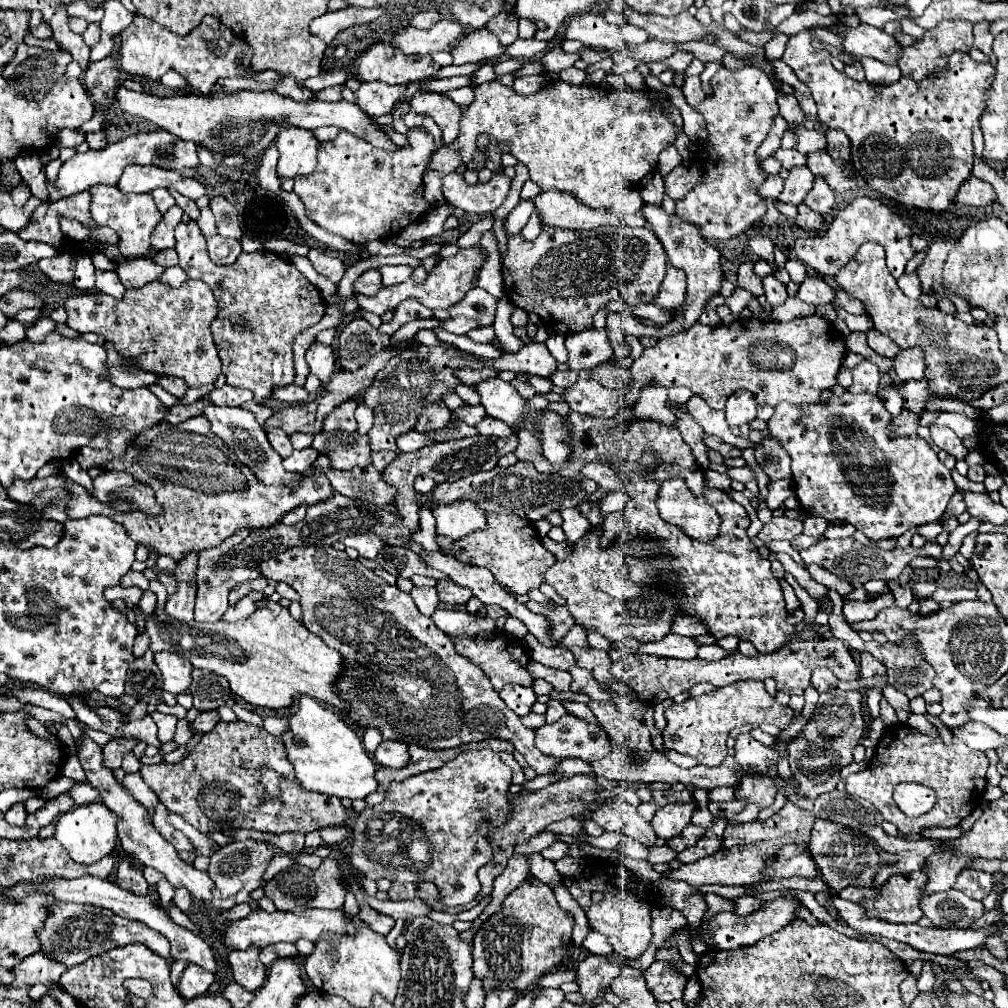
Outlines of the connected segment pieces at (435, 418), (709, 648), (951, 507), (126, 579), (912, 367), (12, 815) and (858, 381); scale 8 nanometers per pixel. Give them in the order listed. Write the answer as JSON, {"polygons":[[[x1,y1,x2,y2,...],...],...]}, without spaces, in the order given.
{"polygons":[[[445,405,427,407,427,409,423,409,423,413,421,413,415,429,417,429,419,433,423,433,423,431,427,431,427,429,441,429,441,427,445,427,445,423,449,421,449,417,451,417,451,411,449,411]],[[703,645,697,651,697,657,705,659,705,661,719,661,719,659,723,659,727,655,731,655,731,651,725,651,719,645]],[[957,491,957,493,951,497,951,501,949,501,949,505,947,505,947,509,945,509,945,513,943,513,943,517,941,517,939,521,945,523,949,517,959,517,963,511,965,511,965,501,963,501,961,491]],[[131,571,131,573,125,573,123,577,121,577,121,583,119,583,121,587,139,587,139,589,143,589,143,591,147,591,149,589,149,581,143,577,143,573,139,573,139,571]],[[919,347,911,349,901,349,895,359,895,373,901,381,911,381,911,379,923,379,925,377,925,363,923,363,923,351]],[[15,803,7,813,5,813,5,819,11,823,11,825,25,825,25,817,27,817,27,811,25,811,25,805,23,803]],[[861,361,853,369,853,383,849,393,877,393,879,391,879,371,871,361]]]}

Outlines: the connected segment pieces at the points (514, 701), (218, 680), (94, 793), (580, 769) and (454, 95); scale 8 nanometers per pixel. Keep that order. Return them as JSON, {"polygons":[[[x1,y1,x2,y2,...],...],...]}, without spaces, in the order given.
{"polygons":[[[505,685,501,691,499,691,501,699,507,703,509,709,513,709,519,717,527,715,531,711,531,705,535,703,535,693,531,687,523,687,523,685]],[[195,669,191,695,193,695,193,707,197,711,211,711,229,701,231,689,223,677]],[[88,782,77,783,69,791,68,794,74,800,75,805,87,805,89,803,101,801,101,797,97,789]],[[563,759,561,765,553,771,553,775,559,775,561,779,569,779,577,773,591,773,591,765,581,759]],[[471,87,455,89,455,91,446,92,444,95,449,95,457,105,465,105,465,107,469,107,475,101,475,93]]]}

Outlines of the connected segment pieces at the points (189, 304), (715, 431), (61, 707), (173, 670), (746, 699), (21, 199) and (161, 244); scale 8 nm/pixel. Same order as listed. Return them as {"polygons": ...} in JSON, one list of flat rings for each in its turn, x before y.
{"polygons":[[[159,281,145,283,139,289,127,289,121,299,113,299,101,291,89,291,73,295,65,301,67,311,67,325,81,333,103,333,115,343,115,349,121,355,129,355,137,365,153,371,157,375,177,375,187,381,187,385,207,385,215,383,217,375,221,373,221,359,217,355,217,345,211,337,211,321,217,317,217,301,213,291,203,281,185,281,181,287,171,289]],[[693,395,689,401,687,401,687,409,691,413,691,417,699,423,699,427,707,433,707,435,717,435,721,437,725,443,731,443,731,445,737,445,741,447,741,437,739,435,733,435,729,431,725,417,725,412,722,410,715,410,709,407,701,397]],[[19,689,17,699,21,703,33,703,33,705,60,713,66,719,76,717,74,710,64,698,43,689]],[[163,651,163,653,155,653,155,663,161,669,165,691,179,695,179,693,185,693,189,689,193,667,189,665,187,659,183,659,177,653]],[[737,681,733,685,703,693,699,697,689,697,679,705,669,707,669,711,665,711,667,727,663,731,663,747,689,755,697,759,699,765,717,767,727,757,725,741,729,737,729,731,737,725,771,723,779,729,787,729,793,717,795,713,791,711,791,707,783,707,773,697,769,697,763,681]],[[21,183,21,185,17,185,11,191,11,197,13,197,13,203,15,205,25,205,25,201,31,197,31,191,29,191,29,187,25,183]],[[177,205,171,207,171,209,163,215,161,223,157,225,157,229,155,229,153,235,151,235,151,245,153,245,157,251,175,247,175,227,179,225,181,215,183,215,183,213,181,213,181,209,179,209]]]}

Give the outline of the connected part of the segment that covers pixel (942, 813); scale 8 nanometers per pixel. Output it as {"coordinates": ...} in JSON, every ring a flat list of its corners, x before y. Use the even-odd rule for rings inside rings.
{"coordinates":[[891,725,881,741,875,747,875,757,869,761,867,769,861,773,853,773,847,777,847,791,855,793,867,801,871,801,885,821,897,825,897,829,903,835,921,833,925,828,953,827,959,825,981,801,985,791,985,771,989,765,989,759,983,751,973,751,965,743,955,741,955,749,945,747,943,741,935,743,927,735,921,735,917,731,911,731,905,725],[903,781,913,781,927,785,935,789,937,802,926,814,919,817,905,817,901,809,897,809,893,801,893,789,895,785]]}

